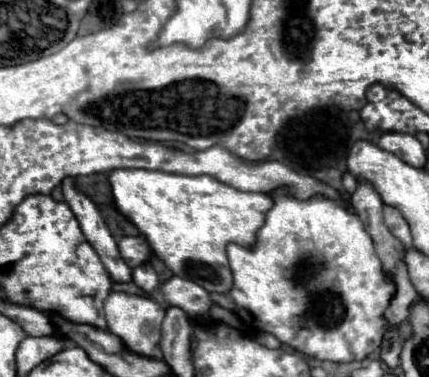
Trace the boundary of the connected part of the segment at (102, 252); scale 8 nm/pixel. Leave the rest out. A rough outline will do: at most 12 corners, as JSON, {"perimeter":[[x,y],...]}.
{"perimeter":[[74,178],[62,182],[66,204],[86,240],[98,252],[110,278],[132,282],[114,236],[98,208],[76,190]]}

